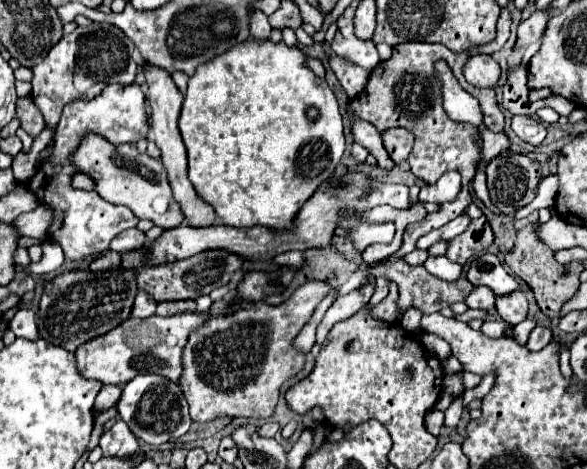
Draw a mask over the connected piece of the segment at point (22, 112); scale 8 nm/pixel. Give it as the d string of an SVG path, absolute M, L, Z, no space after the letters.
M22 97L18 99L18 105L16 105L16 117L20 119L20 125L22 129L30 135L30 137L36 137L46 125L44 125L44 119L42 119L42 113L38 111L38 107L32 103L30 97Z

